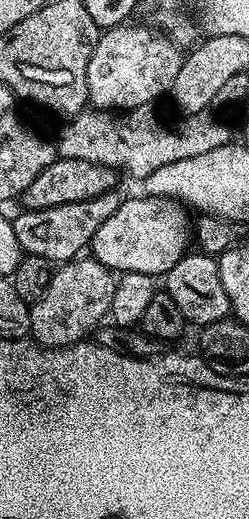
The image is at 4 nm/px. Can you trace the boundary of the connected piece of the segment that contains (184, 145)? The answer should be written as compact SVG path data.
M155 106L136 107L133 111L117 113L99 109L85 109L71 116L60 131L58 155L61 159L90 161L106 165L134 178L144 178L162 165L201 156L210 149L233 142L232 131L220 119L207 119L207 114L184 115L167 119L156 112Z

